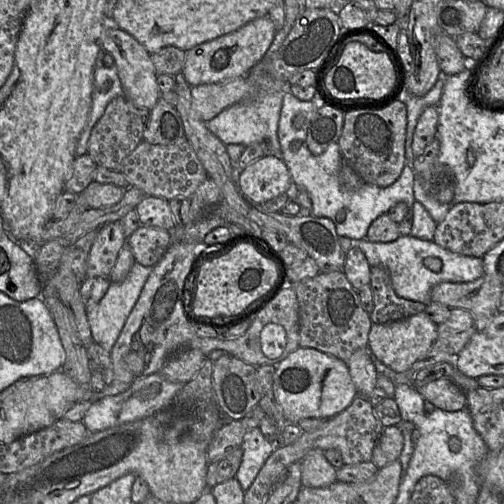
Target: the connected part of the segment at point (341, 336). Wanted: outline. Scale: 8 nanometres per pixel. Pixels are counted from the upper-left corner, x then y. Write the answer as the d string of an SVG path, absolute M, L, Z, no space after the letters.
M344 271L319 272L313 278L289 285L295 289L299 305L300 347L315 348L341 359L347 365L356 350L368 347L368 336L372 327L371 317L362 308L358 291L348 281Z

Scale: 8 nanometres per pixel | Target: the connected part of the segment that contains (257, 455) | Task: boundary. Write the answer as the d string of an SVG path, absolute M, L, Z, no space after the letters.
M256 427L247 430L241 448L242 462L235 477L246 492L273 453L275 445L264 437L259 427Z

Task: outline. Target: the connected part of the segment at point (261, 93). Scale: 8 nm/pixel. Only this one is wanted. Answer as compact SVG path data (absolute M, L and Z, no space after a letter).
M250 80L257 86L255 96L226 108L207 122L206 125L225 145L250 146L257 143L266 143L268 145L268 154L281 157L282 151L278 138L278 126L284 93L285 90L289 90L291 85L273 81Z

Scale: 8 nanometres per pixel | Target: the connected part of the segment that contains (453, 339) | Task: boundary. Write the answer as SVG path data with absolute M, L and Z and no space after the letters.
M451 308L449 318L437 329L438 340L445 342L452 356L461 352L476 331L471 314L461 308Z

